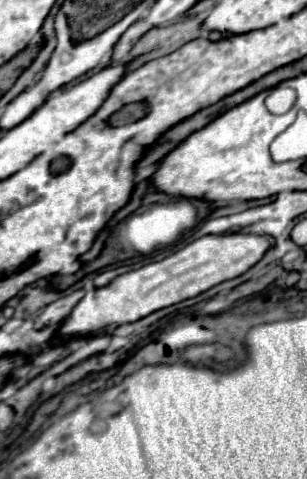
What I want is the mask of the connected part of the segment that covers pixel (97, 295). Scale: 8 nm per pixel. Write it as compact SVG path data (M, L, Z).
M250 233L204 235L188 243L186 247L178 249L170 257L158 263L150 263L140 269L128 271L112 279L108 285L98 287L86 297L82 297L78 305L66 315L66 319L58 327L58 333L54 333L50 345L56 345L60 341L70 341L70 339L80 339L80 337L106 335L120 325L140 321L158 309L196 297L222 281L244 275L274 245L276 245L276 239L270 235L250 235Z

